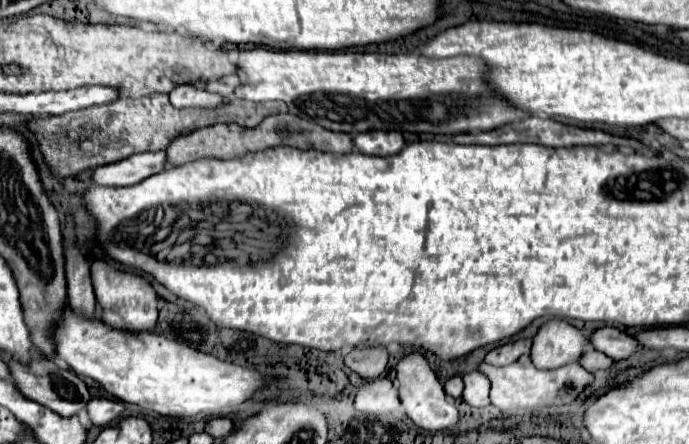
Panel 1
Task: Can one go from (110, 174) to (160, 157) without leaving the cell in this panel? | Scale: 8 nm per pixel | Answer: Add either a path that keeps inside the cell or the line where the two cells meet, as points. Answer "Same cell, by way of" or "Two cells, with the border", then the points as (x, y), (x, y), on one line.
Same cell, by way of (131, 169), (137, 165)

